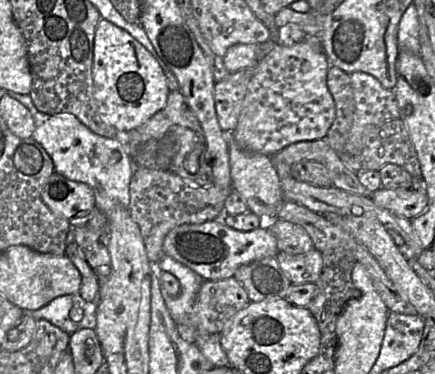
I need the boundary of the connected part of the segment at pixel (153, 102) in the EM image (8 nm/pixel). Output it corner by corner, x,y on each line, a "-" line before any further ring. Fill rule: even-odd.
100,19
94,38
93,94
102,118
118,130
132,130
166,105
170,90
166,75
152,54
132,35

